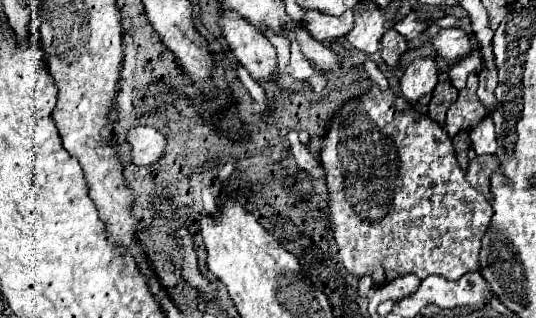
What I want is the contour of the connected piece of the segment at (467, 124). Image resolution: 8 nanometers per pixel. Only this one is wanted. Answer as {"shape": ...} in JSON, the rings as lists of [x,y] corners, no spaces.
{"shape":[[[472,73],[468,77],[466,87],[458,93],[456,103],[446,113],[444,131],[450,137],[454,137],[460,129],[472,131],[486,117],[486,107],[480,105],[478,97],[476,97],[476,89],[478,89],[478,75]]]}

